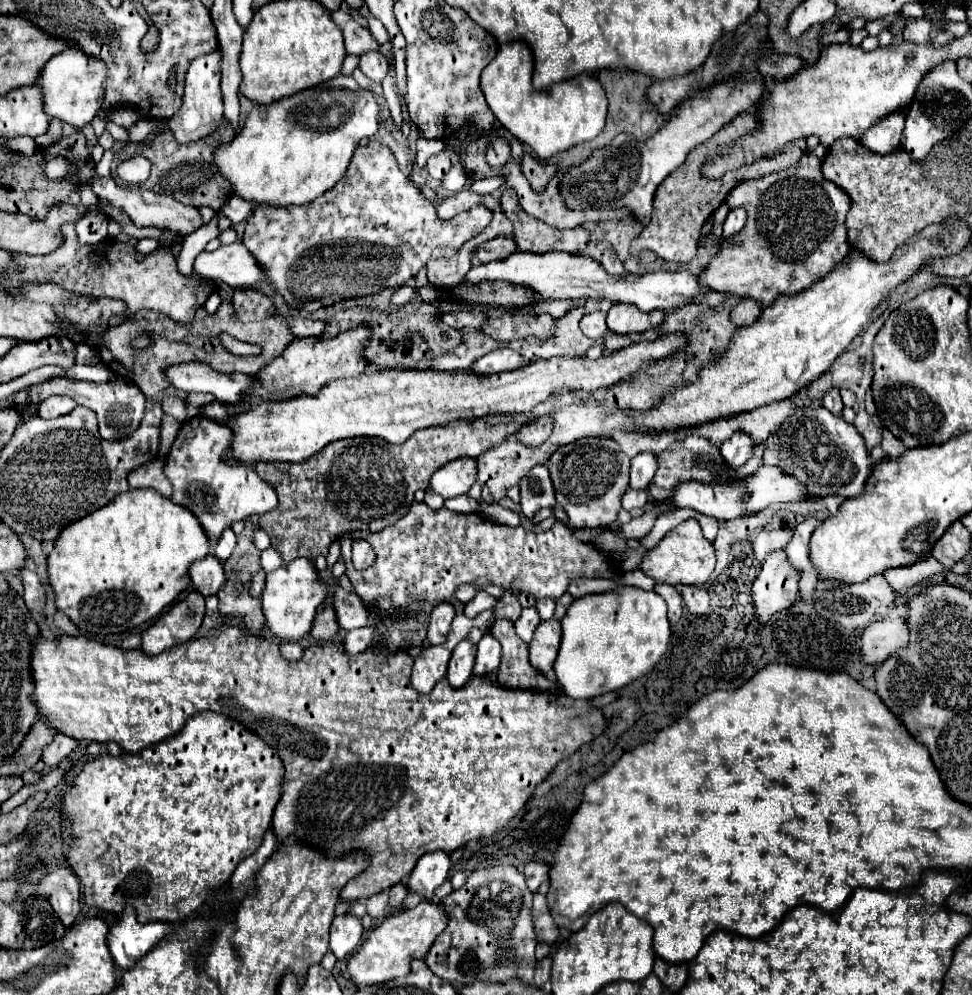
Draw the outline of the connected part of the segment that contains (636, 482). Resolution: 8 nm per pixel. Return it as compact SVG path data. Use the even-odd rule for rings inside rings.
M650 451L638 453L632 459L632 469L630 469L630 489L646 489L650 479L654 477L654 471L658 469L656 455Z

